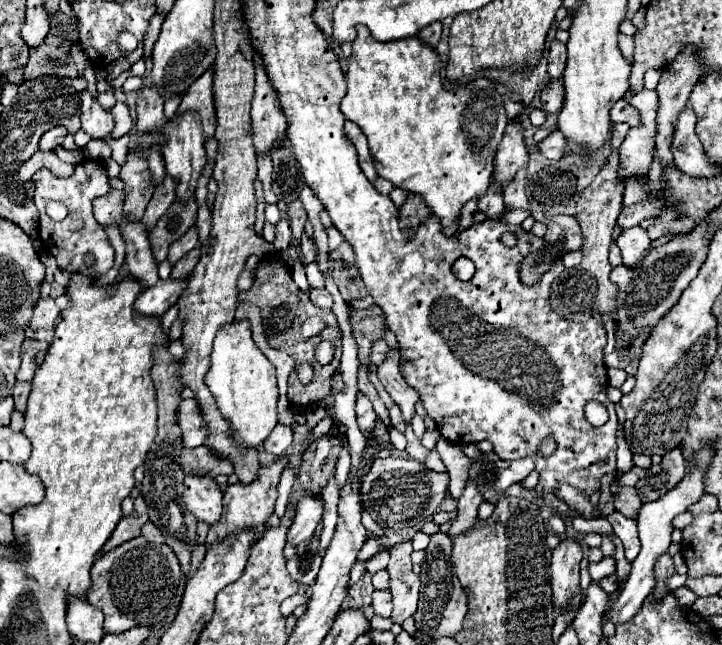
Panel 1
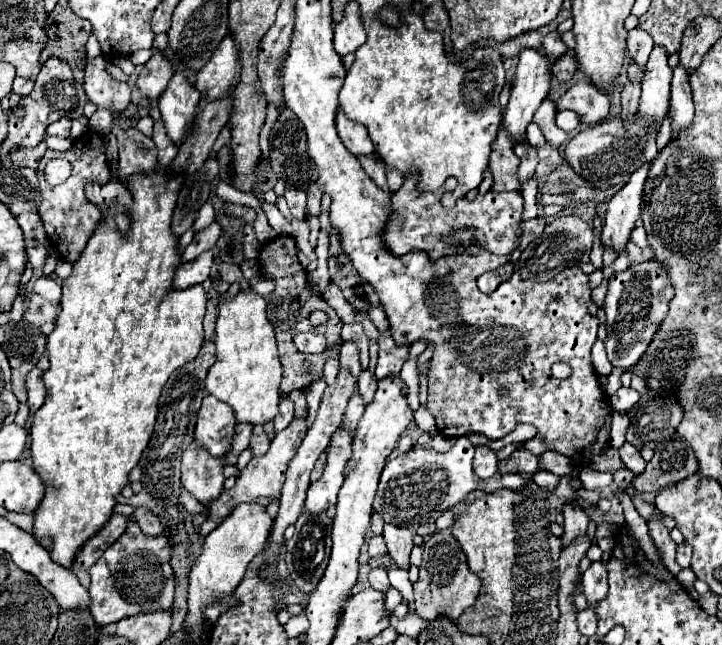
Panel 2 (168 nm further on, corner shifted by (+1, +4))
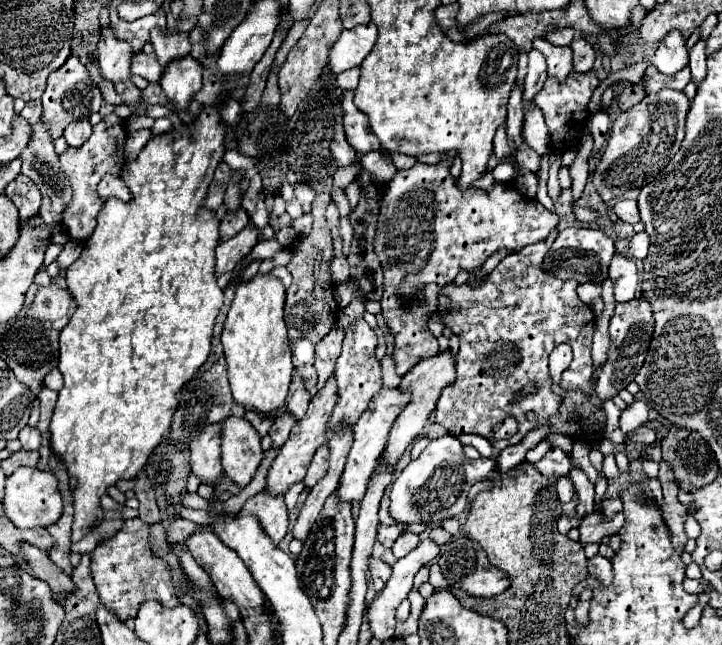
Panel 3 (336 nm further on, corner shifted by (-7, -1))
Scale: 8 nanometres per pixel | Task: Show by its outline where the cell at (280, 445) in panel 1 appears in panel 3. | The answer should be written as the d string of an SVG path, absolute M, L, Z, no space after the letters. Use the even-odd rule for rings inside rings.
M299 373L293 375L291 385L289 385L289 395L287 395L287 411L295 417L295 419L303 419L307 407L309 407L311 395L303 385L303 377Z

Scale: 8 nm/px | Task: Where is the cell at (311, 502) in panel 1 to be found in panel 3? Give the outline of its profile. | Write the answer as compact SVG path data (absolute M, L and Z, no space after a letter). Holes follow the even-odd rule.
M381 387L379 393L375 393L375 397L371 399L371 405L365 409L365 413L359 417L359 421L353 427L355 441L353 441L353 447L347 455L347 465L343 471L341 485L335 491L335 495L339 499L347 499L347 501L361 501L363 499L363 493L367 491L367 483L371 479L371 473L375 471L377 461L387 445L387 433L391 431L395 417L399 417L399 413L403 411L403 407L409 401L411 401L411 393L403 391L399 387Z

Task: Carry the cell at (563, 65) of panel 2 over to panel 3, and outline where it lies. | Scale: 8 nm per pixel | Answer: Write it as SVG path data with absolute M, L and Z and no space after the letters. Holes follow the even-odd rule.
M583 37L575 39L571 43L571 49L573 49L573 65L577 71L587 71L593 67L593 61L595 61L595 49L591 47L589 41L585 41Z

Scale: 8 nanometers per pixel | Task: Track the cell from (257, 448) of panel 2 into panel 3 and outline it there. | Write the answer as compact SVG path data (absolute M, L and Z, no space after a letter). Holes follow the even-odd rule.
M283 413L281 417L277 417L277 419L273 421L269 435L273 437L273 447L275 447L275 449L279 449L279 447L287 441L287 437L289 437L289 433L291 433L291 429L293 429L295 423L297 423L297 421L291 419L289 413Z

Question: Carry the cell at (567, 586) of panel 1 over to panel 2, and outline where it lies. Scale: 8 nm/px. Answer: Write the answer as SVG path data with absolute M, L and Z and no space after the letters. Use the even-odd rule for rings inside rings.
M573 504L563 506L563 516L565 516L565 524L563 524L565 532L561 536L561 542L565 546L565 544L571 544L575 538L587 534L589 518L587 518L587 512L583 508L573 506Z

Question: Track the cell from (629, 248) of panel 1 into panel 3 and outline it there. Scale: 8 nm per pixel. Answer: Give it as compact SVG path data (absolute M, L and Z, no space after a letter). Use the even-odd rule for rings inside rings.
M635 233L629 241L629 257L633 259L645 259L649 249L649 237L647 233Z

